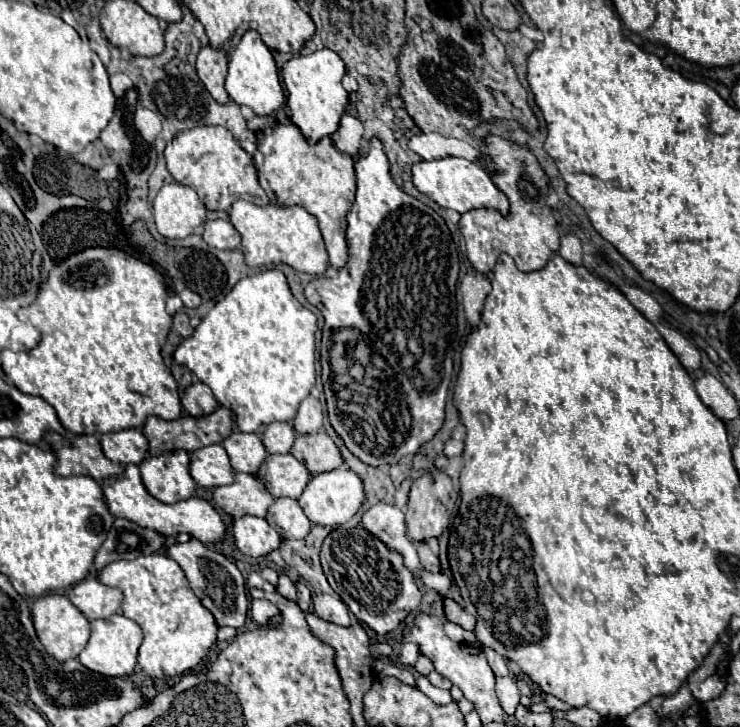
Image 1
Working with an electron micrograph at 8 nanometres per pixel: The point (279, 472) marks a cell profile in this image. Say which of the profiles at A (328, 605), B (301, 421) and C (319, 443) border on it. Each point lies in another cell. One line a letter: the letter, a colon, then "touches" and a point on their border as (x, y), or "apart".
A: apart
B: apart
C: touches (302, 462)

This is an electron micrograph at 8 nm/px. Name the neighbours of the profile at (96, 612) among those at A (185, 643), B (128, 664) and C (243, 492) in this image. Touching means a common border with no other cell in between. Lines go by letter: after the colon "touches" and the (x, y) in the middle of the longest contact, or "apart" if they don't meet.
A: touches (112, 587)
B: touches (105, 617)
C: apart

